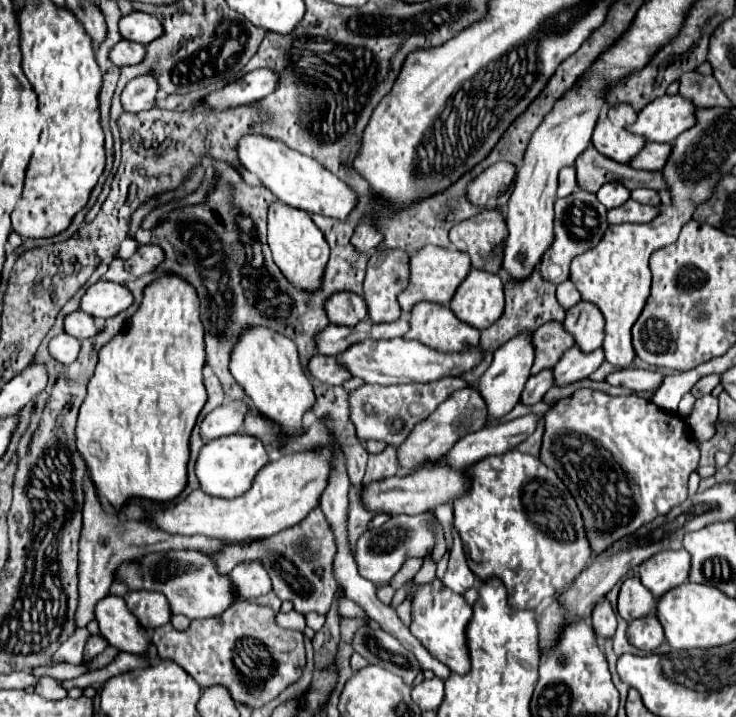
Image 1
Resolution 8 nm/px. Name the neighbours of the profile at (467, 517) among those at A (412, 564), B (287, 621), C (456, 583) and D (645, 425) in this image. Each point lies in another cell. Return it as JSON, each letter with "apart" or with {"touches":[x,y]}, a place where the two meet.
{"A":"apart","B":"apart","C":{"touches":[465,552]},"D":{"touches":[573,499]}}

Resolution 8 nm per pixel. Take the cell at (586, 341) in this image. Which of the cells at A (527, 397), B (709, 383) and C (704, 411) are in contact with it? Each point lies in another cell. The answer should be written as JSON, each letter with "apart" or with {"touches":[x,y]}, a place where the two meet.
{"A":"apart","B":"apart","C":"apart"}

